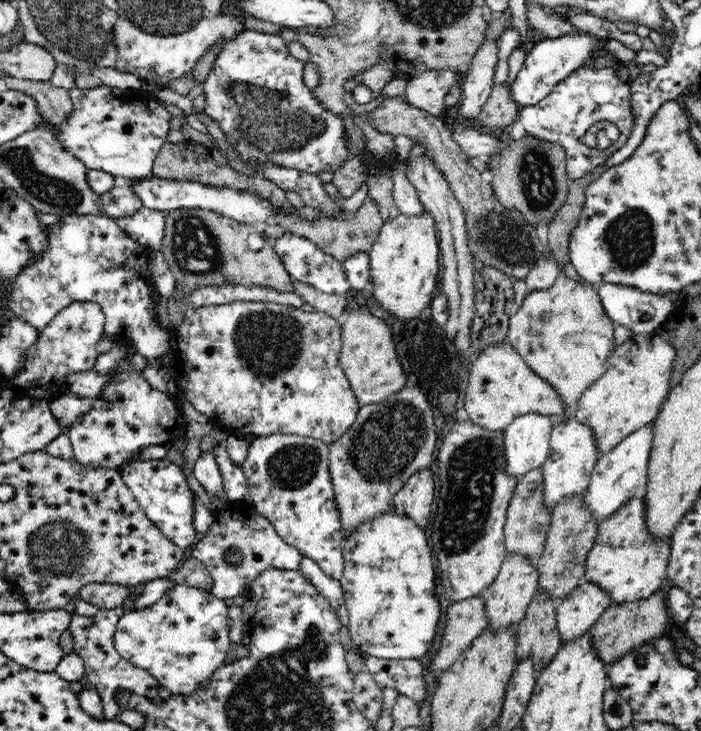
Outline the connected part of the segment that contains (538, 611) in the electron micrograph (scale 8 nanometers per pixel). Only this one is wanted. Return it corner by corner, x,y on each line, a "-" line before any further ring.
536,593
524,618
516,625
517,662
531,656
537,672
556,656
562,645
557,627
556,604
548,594

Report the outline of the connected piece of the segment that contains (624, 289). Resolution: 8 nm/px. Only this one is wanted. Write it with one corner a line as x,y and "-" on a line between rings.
600,284
597,293
604,311
612,318
612,323
630,329
633,334
655,332
669,318
675,304
679,302
676,294
652,294
622,284

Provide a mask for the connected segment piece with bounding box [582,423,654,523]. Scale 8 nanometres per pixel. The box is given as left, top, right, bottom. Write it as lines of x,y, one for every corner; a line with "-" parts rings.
651,423
636,429
636,432
625,437
613,450
599,456
588,488
582,494
596,522
599,523
605,517
612,516
630,498
644,494
647,486
647,464
653,448
652,442
654,442
654,434

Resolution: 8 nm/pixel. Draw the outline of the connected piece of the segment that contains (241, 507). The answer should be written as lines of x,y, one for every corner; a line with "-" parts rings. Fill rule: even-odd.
250,499
227,500
224,508
220,508
216,513
214,520
215,523
205,532
204,537
195,544
191,556
204,563
212,575
214,582
210,592
216,598
224,601
226,598
248,595
248,587
251,587
252,580
269,568
300,571
300,562
305,556
280,538
272,522
268,522
268,519
256,511
-
228,549
240,551
242,560
238,566
225,559
225,552

